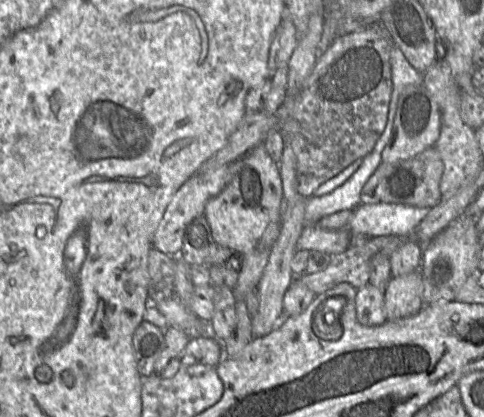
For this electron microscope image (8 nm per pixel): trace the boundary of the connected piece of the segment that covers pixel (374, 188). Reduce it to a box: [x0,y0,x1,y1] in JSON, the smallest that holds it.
[360,145,443,208]

